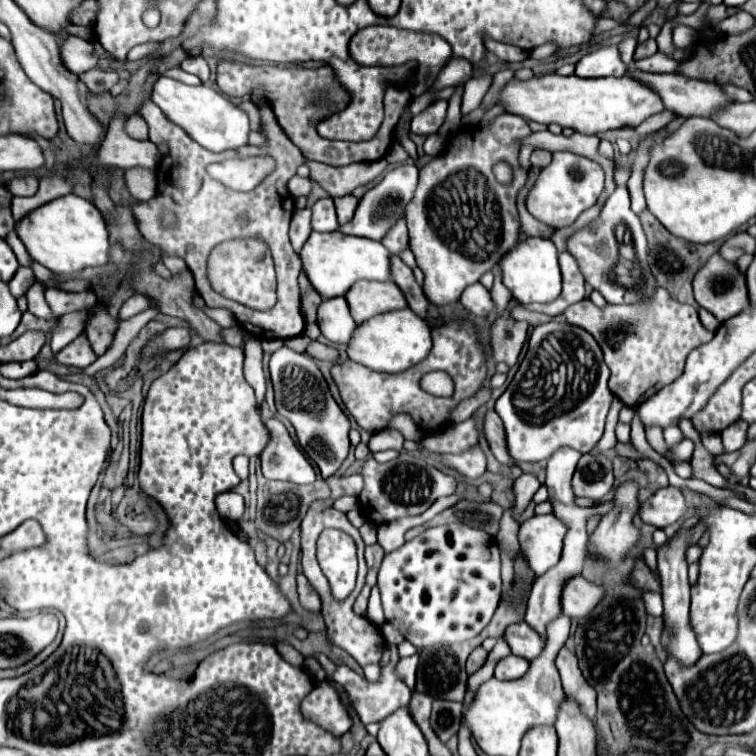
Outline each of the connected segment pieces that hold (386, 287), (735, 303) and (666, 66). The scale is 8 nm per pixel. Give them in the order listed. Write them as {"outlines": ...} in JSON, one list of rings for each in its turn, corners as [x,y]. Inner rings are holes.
{"outlines":[[[[357,281],[347,293],[345,299],[349,303],[351,315],[357,325],[363,321],[387,313],[387,311],[397,311],[405,309],[407,301],[401,293],[401,289],[393,281]]],[[[717,253],[713,255],[697,273],[693,279],[693,291],[695,291],[695,301],[713,313],[721,323],[727,321],[729,317],[739,315],[749,307],[749,295],[747,295],[747,283],[745,283],[745,273],[739,271],[737,263],[723,261],[723,257]]],[[[655,53],[643,61],[635,61],[635,67],[641,71],[649,71],[649,73],[677,73],[679,71],[679,61],[675,61],[671,55],[667,53]]]]}

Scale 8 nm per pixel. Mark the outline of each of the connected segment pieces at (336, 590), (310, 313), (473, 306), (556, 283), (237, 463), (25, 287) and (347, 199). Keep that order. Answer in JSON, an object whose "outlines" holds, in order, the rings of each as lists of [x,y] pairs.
{"outlines":[[[[325,529],[317,541],[319,563],[323,563],[323,575],[331,585],[335,599],[345,599],[357,577],[357,555],[353,539],[337,529]]],[[[305,271],[299,275],[299,285],[303,289],[303,315],[305,315],[305,321],[313,323],[317,319],[317,307],[321,305],[323,297],[315,291],[315,287],[307,281],[307,275]]],[[[475,283],[475,285],[469,285],[465,291],[463,291],[463,297],[459,299],[461,305],[477,315],[477,317],[487,317],[491,311],[493,311],[493,299],[489,295],[489,291],[481,285],[481,283]]],[[[527,237],[515,249],[509,251],[501,261],[503,285],[513,293],[513,297],[521,303],[551,303],[561,293],[561,269],[557,263],[557,249],[551,239],[543,237]]],[[[237,455],[237,457],[233,459],[233,467],[235,467],[235,471],[237,471],[237,475],[239,475],[241,479],[247,479],[247,475],[249,475],[249,457]]],[[[19,267],[15,277],[9,281],[9,291],[15,299],[19,299],[21,295],[25,295],[29,291],[29,287],[35,283],[35,275],[29,267]]],[[[345,195],[345,197],[335,199],[335,209],[337,209],[339,225],[345,225],[347,221],[351,221],[351,219],[353,219],[357,205],[359,205],[359,199],[357,199],[357,197],[353,197],[353,195]]]]}

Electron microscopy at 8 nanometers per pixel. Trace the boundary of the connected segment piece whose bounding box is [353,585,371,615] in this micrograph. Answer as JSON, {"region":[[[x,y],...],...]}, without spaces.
{"region":[[[365,585],[365,587],[361,589],[361,593],[359,593],[359,597],[357,597],[355,605],[353,605],[353,611],[355,611],[357,615],[365,615],[365,611],[367,611],[367,599],[369,599],[369,591],[371,591],[371,587],[369,587],[369,585]]]}

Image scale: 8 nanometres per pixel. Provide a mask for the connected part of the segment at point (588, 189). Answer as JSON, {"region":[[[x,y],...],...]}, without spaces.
{"region":[[[553,153],[553,161],[539,173],[535,187],[529,191],[527,211],[553,229],[569,227],[585,209],[595,205],[603,187],[605,171],[597,161],[575,153]]]}

